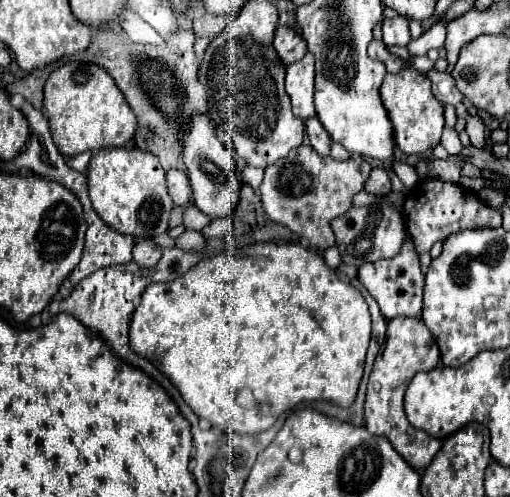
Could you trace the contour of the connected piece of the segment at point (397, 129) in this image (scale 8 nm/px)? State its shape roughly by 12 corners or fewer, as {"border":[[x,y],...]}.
{"border":[[413,68],[387,74],[381,100],[405,154],[441,142],[443,104]]}

